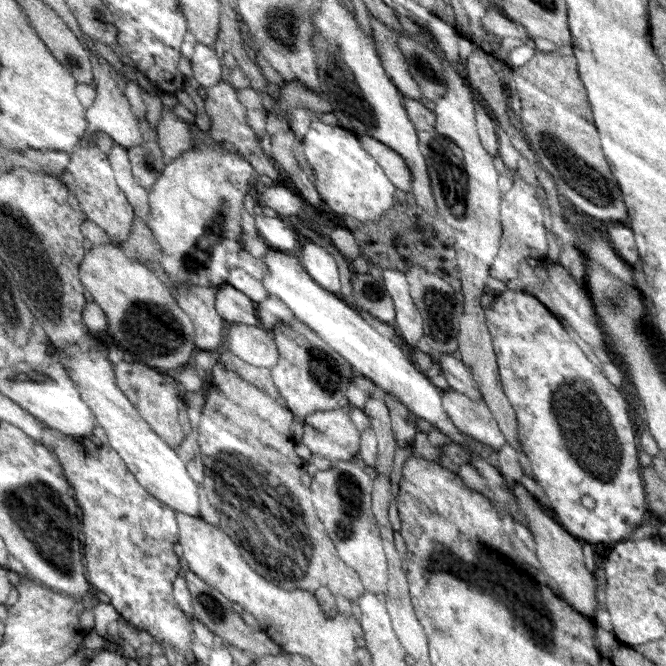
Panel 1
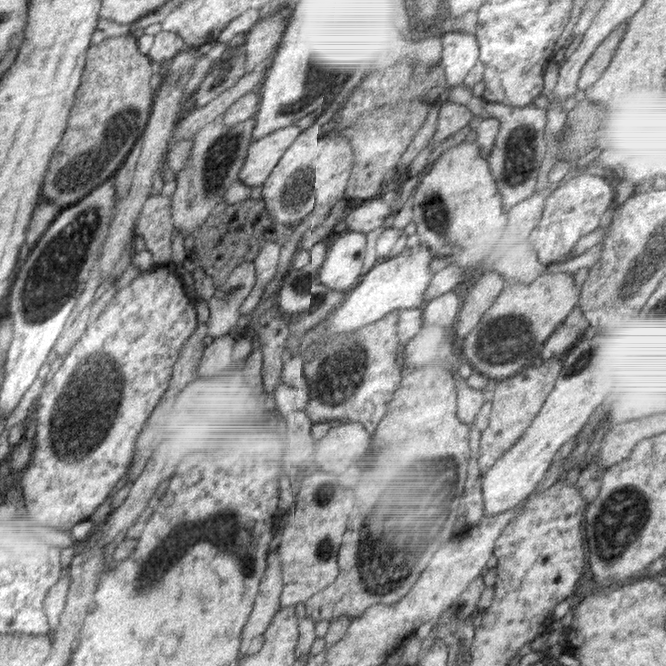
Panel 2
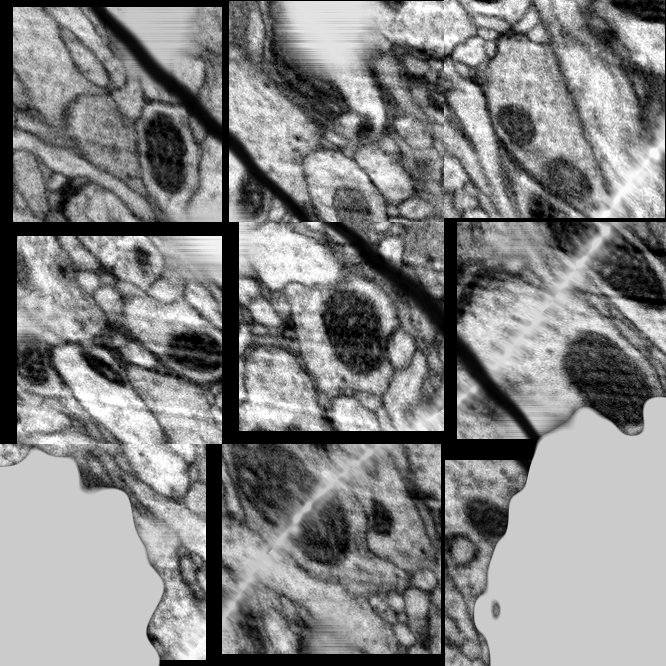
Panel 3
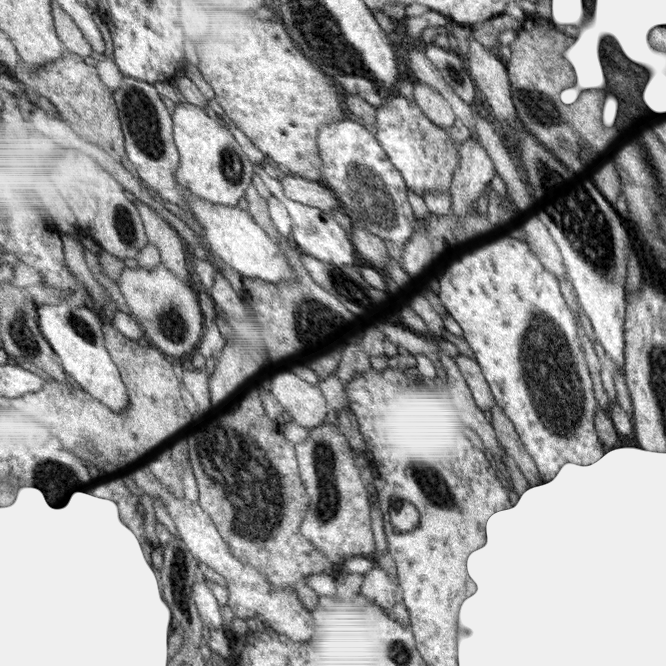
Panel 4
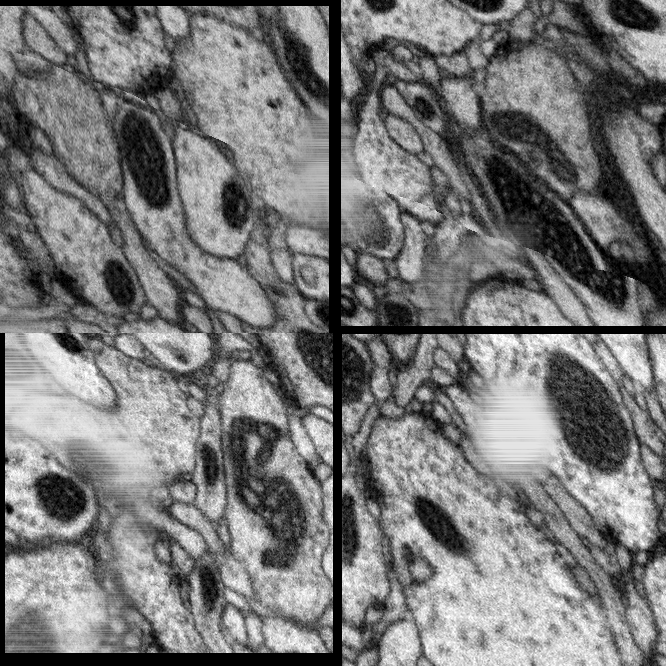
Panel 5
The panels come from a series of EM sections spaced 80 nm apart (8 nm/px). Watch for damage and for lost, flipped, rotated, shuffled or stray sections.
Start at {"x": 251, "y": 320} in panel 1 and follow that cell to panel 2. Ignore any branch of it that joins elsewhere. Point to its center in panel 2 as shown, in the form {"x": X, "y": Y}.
{"x": 441, "y": 310}

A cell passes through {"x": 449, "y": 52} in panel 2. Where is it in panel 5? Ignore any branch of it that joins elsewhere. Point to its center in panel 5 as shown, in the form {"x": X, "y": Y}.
{"x": 175, "y": 18}

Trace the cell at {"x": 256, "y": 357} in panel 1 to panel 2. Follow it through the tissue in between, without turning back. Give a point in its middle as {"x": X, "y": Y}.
{"x": 420, "y": 350}

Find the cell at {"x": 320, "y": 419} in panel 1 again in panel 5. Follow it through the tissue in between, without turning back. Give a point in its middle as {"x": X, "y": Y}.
{"x": 328, "y": 438}

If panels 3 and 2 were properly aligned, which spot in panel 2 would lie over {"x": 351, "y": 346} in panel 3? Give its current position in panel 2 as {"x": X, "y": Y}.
{"x": 345, "y": 378}

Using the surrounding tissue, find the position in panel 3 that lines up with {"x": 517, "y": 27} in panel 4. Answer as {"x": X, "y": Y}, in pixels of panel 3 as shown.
{"x": 492, "y": 47}

